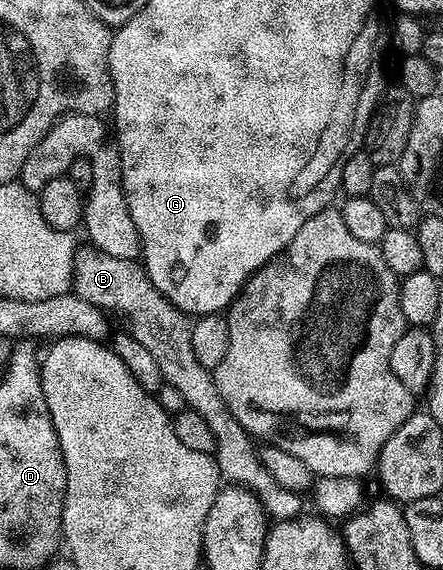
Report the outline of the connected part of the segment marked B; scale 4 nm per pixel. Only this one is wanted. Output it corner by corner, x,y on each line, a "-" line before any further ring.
91,244
81,245
76,251
76,260
73,264
71,289
79,298
90,300
90,304
94,304
109,315
121,314
128,321
127,332
132,334
134,339
138,340
158,362
158,369
163,381
167,385
178,388
185,407
198,412
198,416
202,416
202,420
206,420
206,424
210,424
210,432
214,432
214,444
216,445
214,457
216,467
220,470
221,479
233,486
245,486
251,494
258,496
269,519
276,522
290,522
299,519
301,517
301,495
290,488
282,488
282,484
278,484
278,480
274,480
274,476
270,476
270,472
266,472
266,464
262,464
257,443
252,435
242,428
242,424
238,424
238,420
234,416
234,412
230,412
226,400
222,400
222,392
218,392
218,384
213,371
202,368
202,364
198,364
198,360
194,356
194,344
190,340
193,319
189,315
183,314
174,304
170,304
170,300
166,300
166,296
162,296
162,292
158,292
158,288
154,288
143,265
136,260
118,260
118,256
106,256
101,250
95,250

